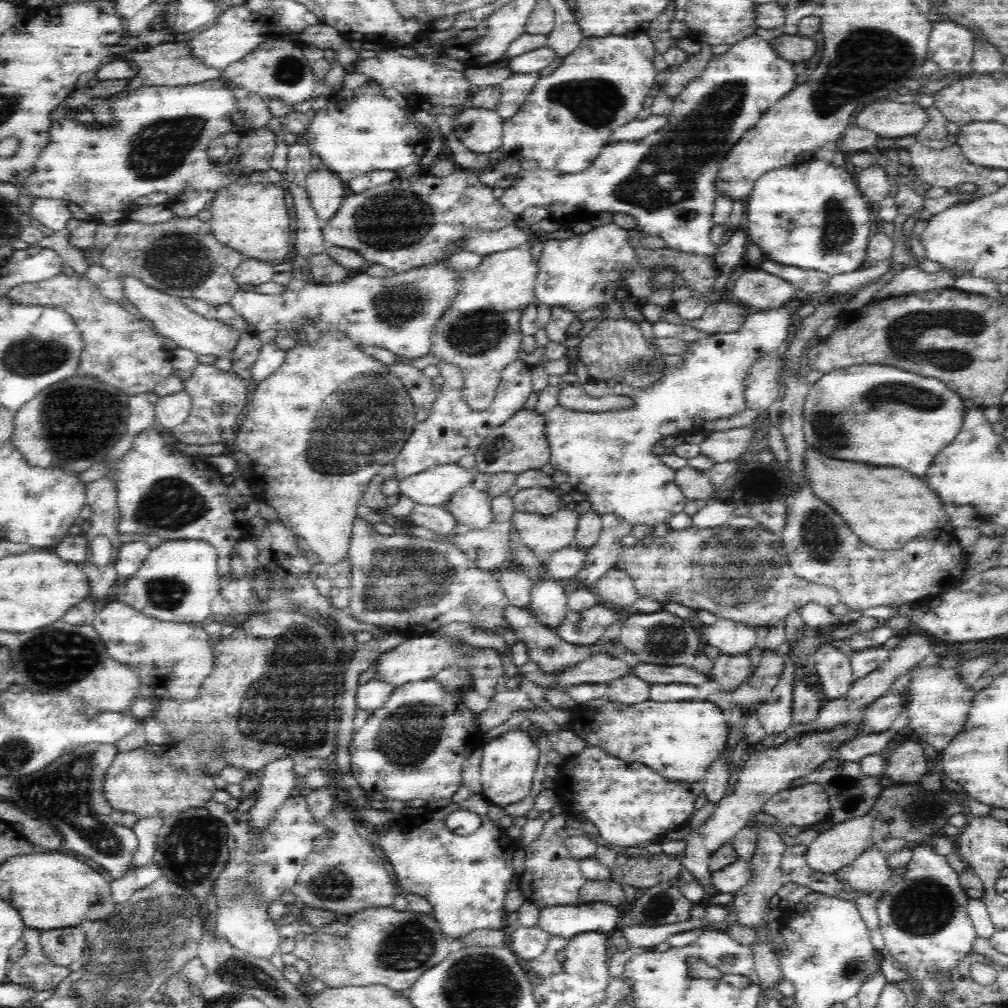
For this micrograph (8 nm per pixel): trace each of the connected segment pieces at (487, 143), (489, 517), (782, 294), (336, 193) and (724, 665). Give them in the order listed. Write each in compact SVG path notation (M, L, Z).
M474 107L466 109L456 118L456 127L453 132L458 137L459 142L477 156L489 156L493 151L500 152L503 141L503 118L496 110L476 109Z
M470 485L458 490L448 502L446 509L466 528L466 531L484 530L494 520L491 510L491 496Z
M759 267L747 268L740 278L733 278L729 286L734 301L740 300L743 305L758 310L769 311L780 308L794 300L795 290L790 283L779 276L774 276Z
M324 163L313 169L304 186L313 210L323 224L336 215L344 199L344 182Z
M747 653L737 656L721 654L713 660L714 668L708 673L712 681L720 684L719 692L733 692L739 684L745 682L753 672L751 660Z

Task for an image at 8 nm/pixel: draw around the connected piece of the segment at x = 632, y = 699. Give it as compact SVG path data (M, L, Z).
M626 675L607 684L607 699L624 705L634 705L648 700L651 684L636 675Z

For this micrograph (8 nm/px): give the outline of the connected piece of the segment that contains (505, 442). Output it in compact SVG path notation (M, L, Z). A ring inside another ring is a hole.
M522 409L505 424L490 430L488 437L476 451L475 467L486 476L496 472L512 472L517 475L515 483L519 489L530 488L530 486L548 488L553 483L552 477L540 471L540 467L550 462L550 447L546 438L545 416L535 409Z

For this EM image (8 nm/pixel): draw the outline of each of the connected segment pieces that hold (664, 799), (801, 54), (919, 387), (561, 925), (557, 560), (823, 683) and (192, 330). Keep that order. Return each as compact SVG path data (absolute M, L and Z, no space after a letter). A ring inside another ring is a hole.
M594 746L563 761L554 791L568 816L584 816L596 826L598 836L607 844L622 847L662 840L668 830L686 825L695 814L696 796L703 792L701 784L664 782L662 776L644 764L624 762Z
M780 35L770 40L770 46L777 52L778 57L792 64L806 62L814 56L816 43L814 39L802 38L796 35Z
M855 364L824 374L809 387L803 412L806 444L824 456L838 460L866 462L874 466L894 466L924 478L935 456L964 428L965 412L971 403L941 380L902 372L890 366Z
M582 902L578 906L554 906L539 911L539 927L551 937L567 941L581 932L596 931L605 935L614 932L622 920L620 912L604 902Z
M570 546L553 552L543 560L543 566L558 580L566 580L575 577L587 561L588 550L582 550L577 546Z
M831 644L818 648L812 660L820 678L817 687L822 687L829 701L845 698L853 688L854 678L851 670L851 658L842 654Z
M130 276L118 277L124 281L124 300L128 300L137 307L137 310L151 320L161 336L172 340L177 348L192 350L196 356L229 357L234 352L241 332L229 324L224 324L215 318L208 318L192 312L179 297L168 296L154 288L149 288L137 278Z

